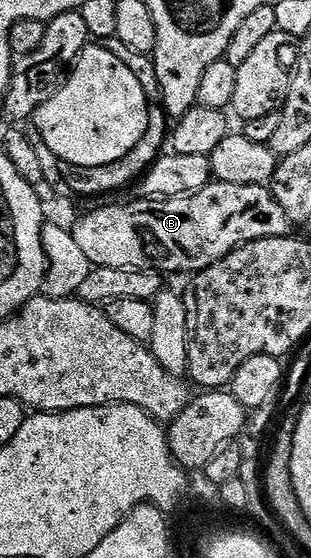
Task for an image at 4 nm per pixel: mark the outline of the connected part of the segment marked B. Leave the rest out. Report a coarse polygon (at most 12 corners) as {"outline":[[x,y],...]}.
{"outline":[[267,186],[104,207],[93,267],[188,277],[294,227]]}

